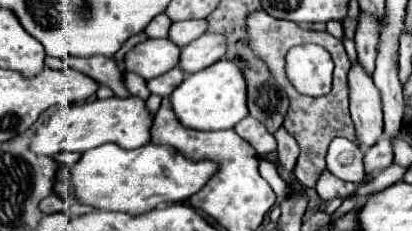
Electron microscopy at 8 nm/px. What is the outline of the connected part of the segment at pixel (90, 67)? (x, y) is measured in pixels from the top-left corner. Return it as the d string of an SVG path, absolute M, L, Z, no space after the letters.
M71 57L71 59L63 60L75 71L95 79L97 83L101 83L105 87L109 87L117 97L131 97L129 89L123 83L125 73L113 59L107 59L107 57L85 57L85 59Z

